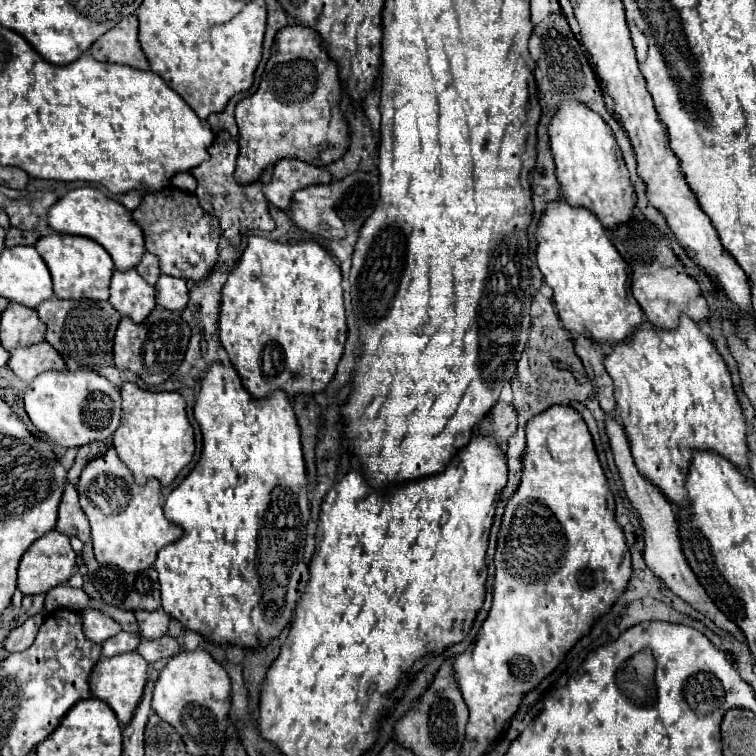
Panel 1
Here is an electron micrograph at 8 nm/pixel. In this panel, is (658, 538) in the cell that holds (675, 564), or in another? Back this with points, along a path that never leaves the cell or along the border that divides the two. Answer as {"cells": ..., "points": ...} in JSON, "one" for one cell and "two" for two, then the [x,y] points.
{"cells":"one","points":[[665,552]]}

